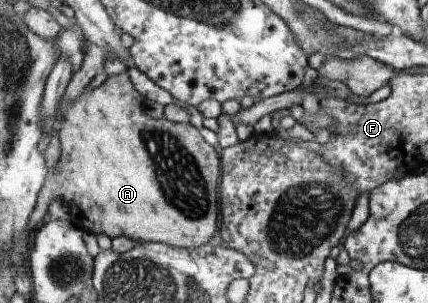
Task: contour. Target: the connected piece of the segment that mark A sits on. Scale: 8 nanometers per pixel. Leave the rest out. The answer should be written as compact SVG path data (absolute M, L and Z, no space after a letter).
M127 71L119 75L111 75L101 85L91 90L84 90L72 103L62 108L62 122L58 122L57 132L61 146L61 156L57 164L52 167L52 171L47 172L45 176L45 190L39 190L39 198L37 198L37 210L33 214L33 226L37 226L37 222L48 219L50 204L55 198L63 199L80 220L82 228L93 234L105 234L110 239L117 236L126 236L131 240L135 240L137 246L139 243L156 242L159 244L171 245L172 247L201 247L209 242L215 232L219 230L219 180L222 180L223 166L222 158L219 158L219 152L207 143L203 138L201 131L197 130L193 124L175 123L167 120L165 117L160 119L151 118L146 114L147 100L141 96Z

